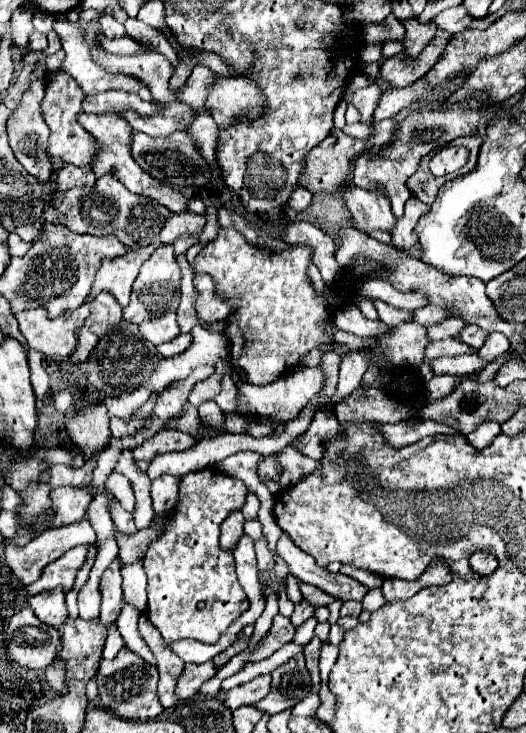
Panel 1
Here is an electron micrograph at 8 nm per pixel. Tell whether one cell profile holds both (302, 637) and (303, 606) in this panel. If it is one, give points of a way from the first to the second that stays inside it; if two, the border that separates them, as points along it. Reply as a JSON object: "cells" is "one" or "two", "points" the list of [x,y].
{"cells":"two","points":[[297,627],[301,626],[301,624],[303,624],[303,622],[306,622],[309,618],[314,617]]}

